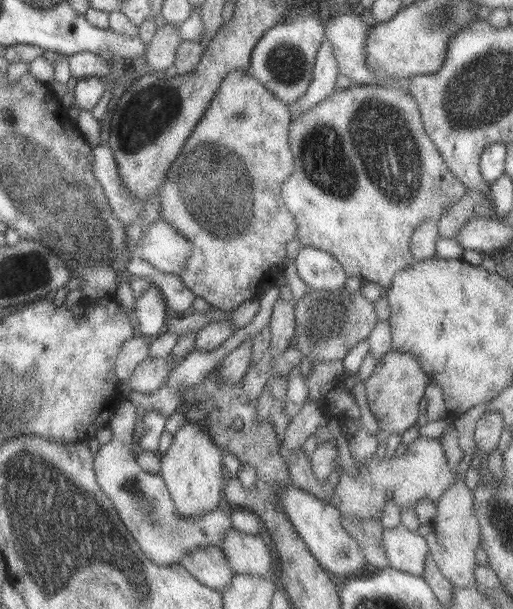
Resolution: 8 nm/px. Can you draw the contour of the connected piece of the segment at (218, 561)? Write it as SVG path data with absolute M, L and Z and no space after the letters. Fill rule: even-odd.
M203 547L185 555L179 563L197 583L220 592L231 582L233 571L219 547Z

